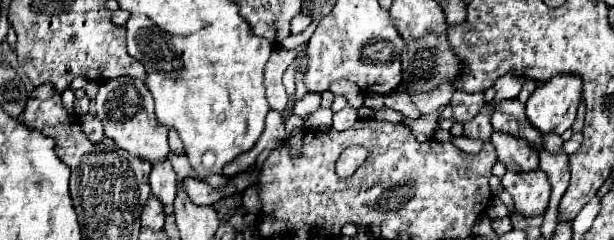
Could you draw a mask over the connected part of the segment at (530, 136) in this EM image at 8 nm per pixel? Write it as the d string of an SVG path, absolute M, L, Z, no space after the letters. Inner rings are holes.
M517 98L505 100L501 106L495 108L493 112L493 130L515 136L515 138L525 138L531 148L537 152L543 150L543 134L539 134L525 116L525 104L519 102Z

